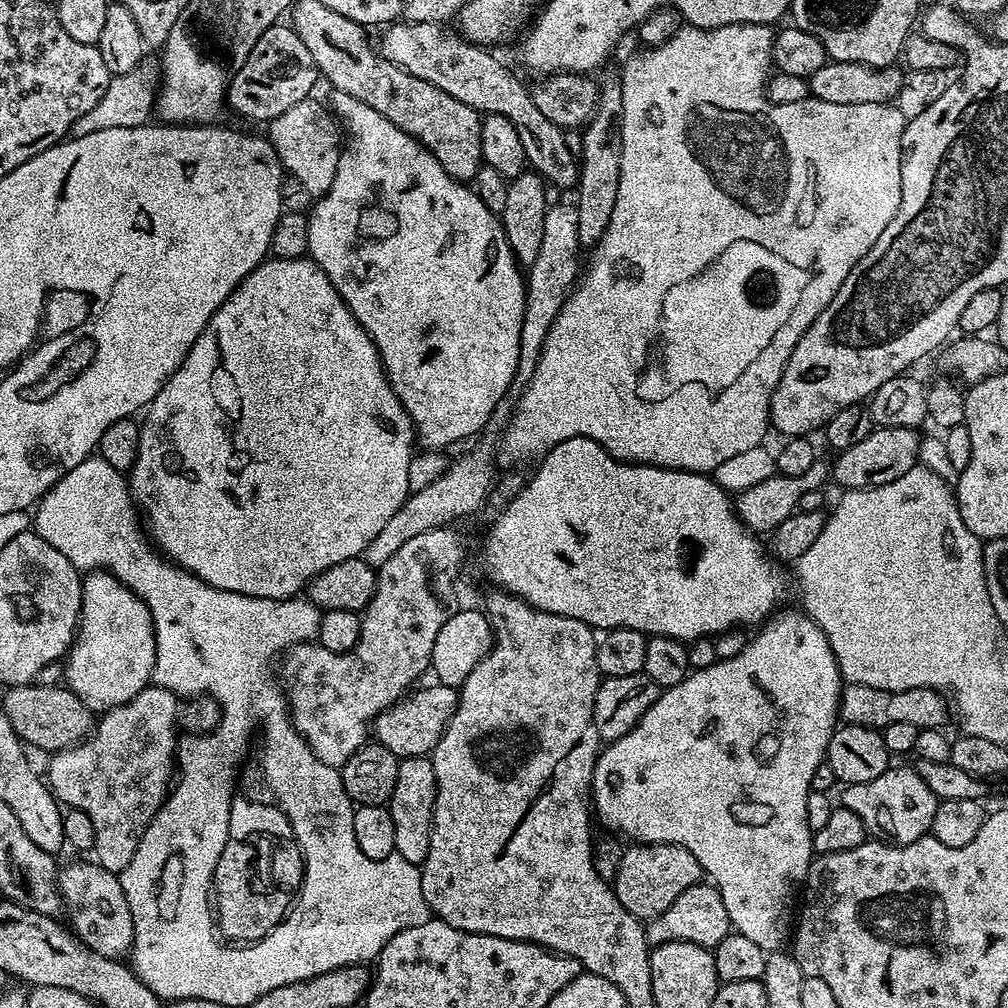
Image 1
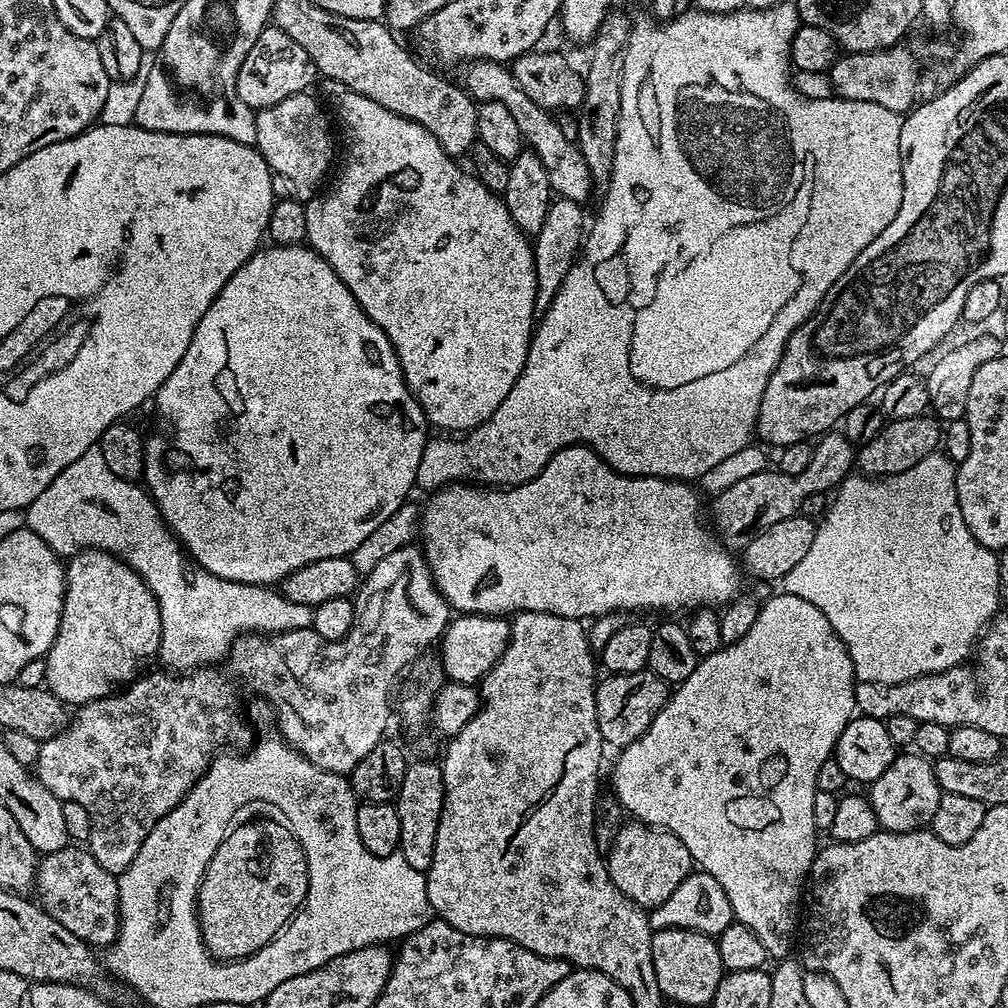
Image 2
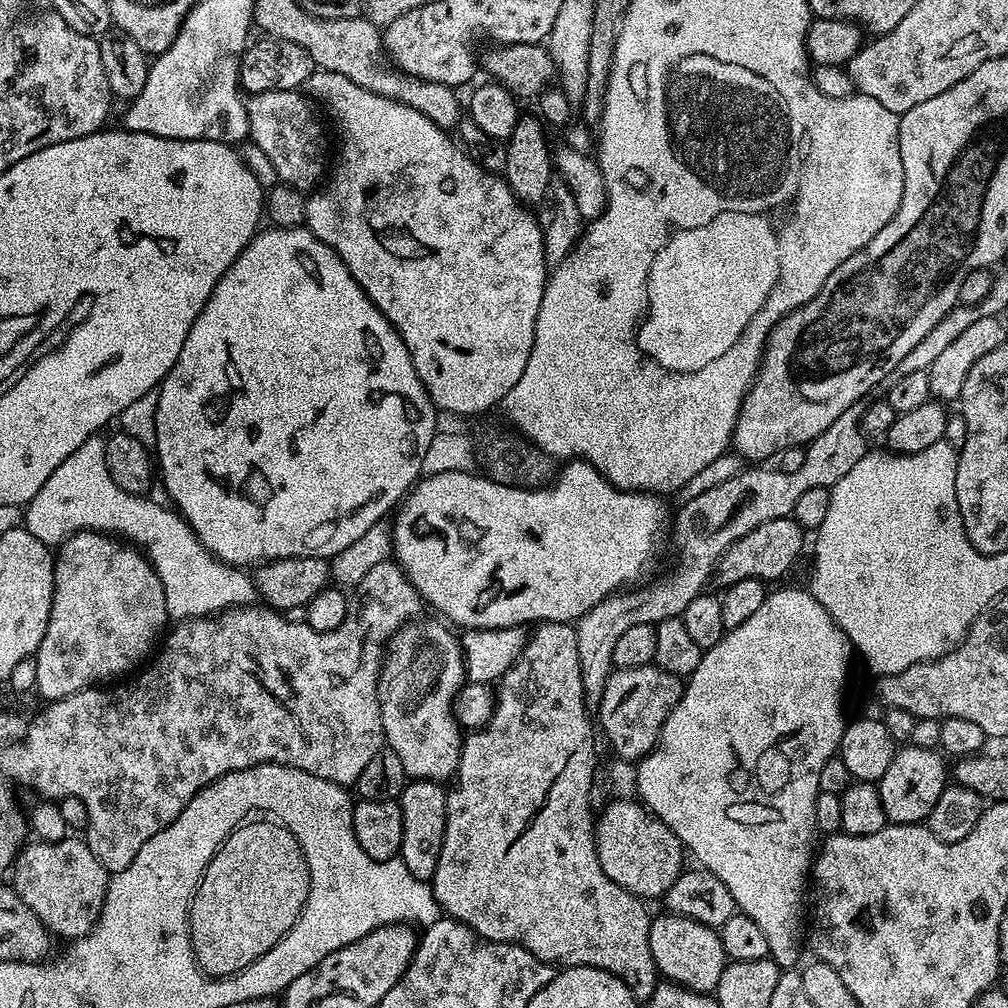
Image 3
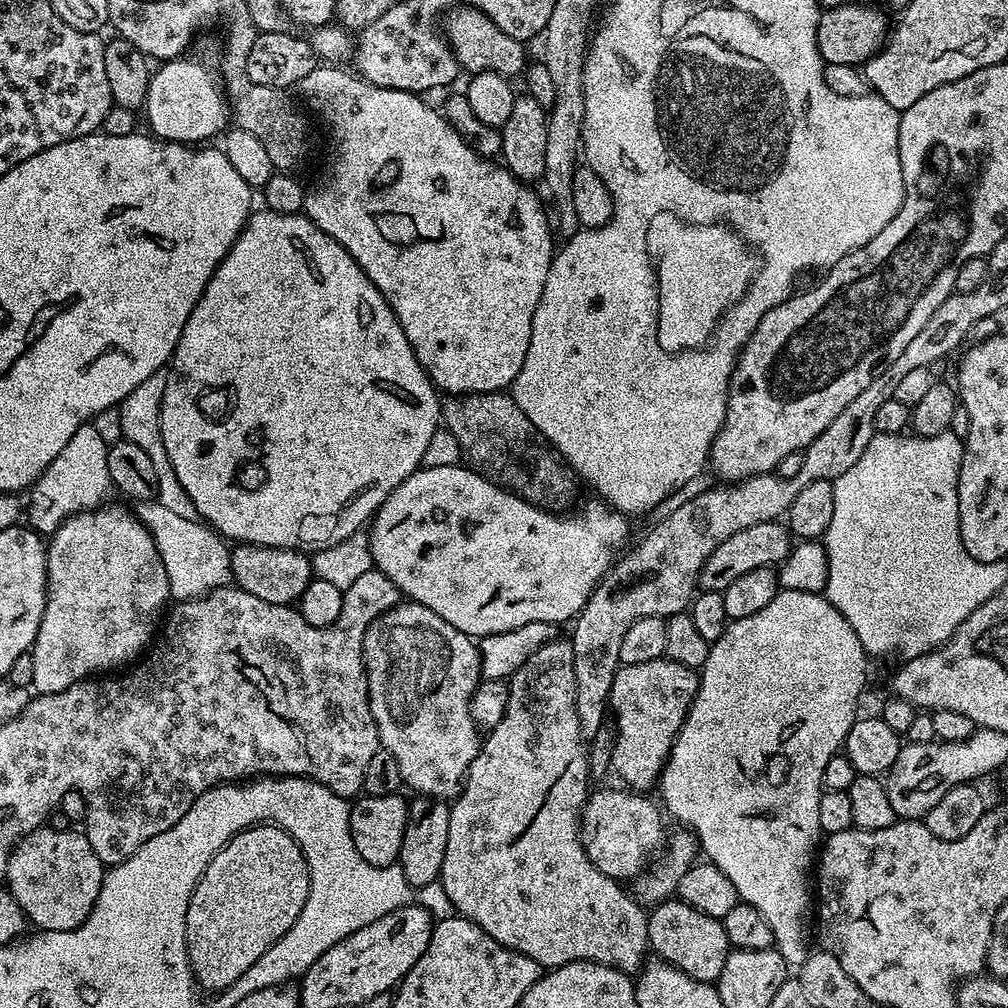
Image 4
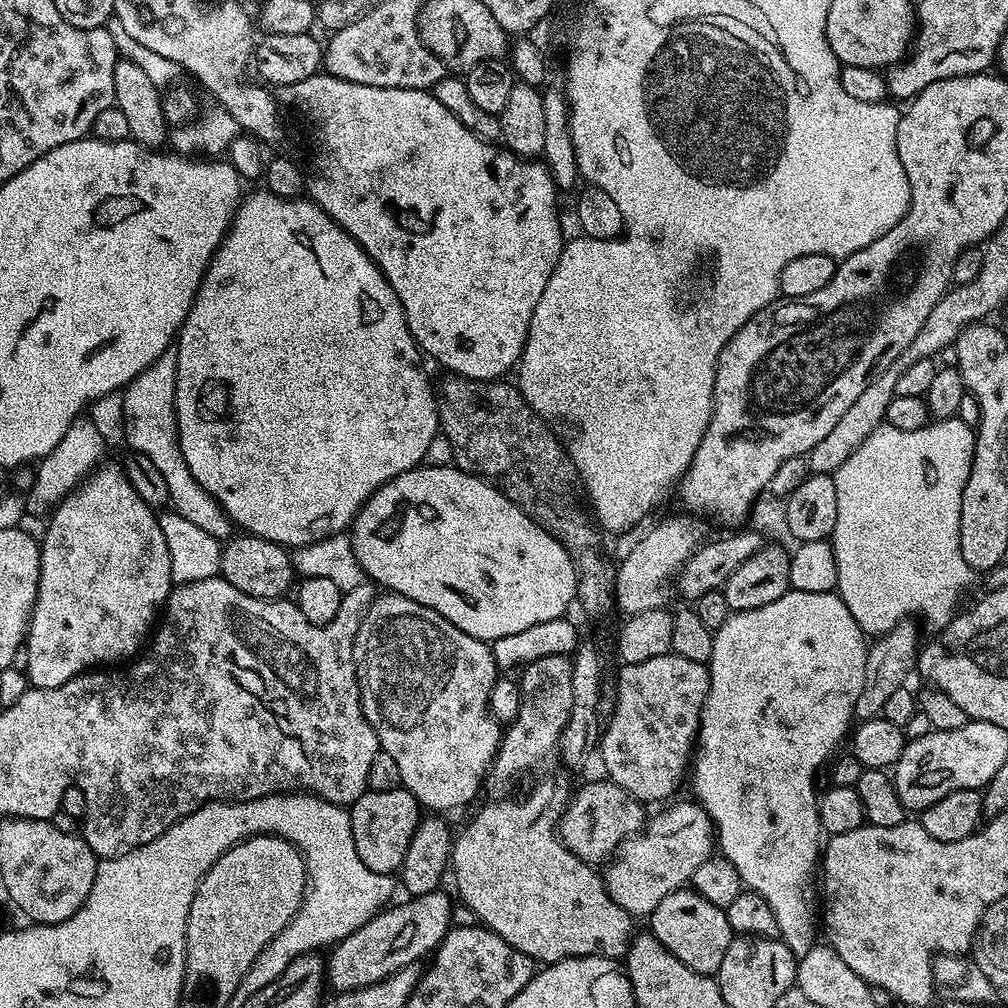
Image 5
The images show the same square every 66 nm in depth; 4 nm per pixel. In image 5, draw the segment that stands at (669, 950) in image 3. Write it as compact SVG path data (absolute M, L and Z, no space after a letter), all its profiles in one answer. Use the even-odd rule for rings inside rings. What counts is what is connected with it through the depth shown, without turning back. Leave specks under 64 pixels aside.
M685 886L674 890L674 894L666 894L662 902L652 911L650 931L656 936L678 962L686 962L690 970L703 976L715 977L722 966L722 957L726 954L726 946L730 946L733 930L728 921L725 909L714 906L714 902L706 902L702 894Z

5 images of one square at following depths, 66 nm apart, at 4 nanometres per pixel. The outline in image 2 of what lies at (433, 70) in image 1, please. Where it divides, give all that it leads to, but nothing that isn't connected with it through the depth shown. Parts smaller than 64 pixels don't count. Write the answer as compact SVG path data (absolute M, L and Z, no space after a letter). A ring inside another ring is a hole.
M473 60L464 70L462 87L473 100L501 103L510 110L511 117L518 124L523 143L548 171L553 193L557 197L573 200L575 204L587 205L588 195L594 191L590 168L586 166L586 160L582 158L576 142L565 139L562 135L557 117L549 109L530 102L529 96L522 91L522 86L518 86L511 71L503 63L495 60Z

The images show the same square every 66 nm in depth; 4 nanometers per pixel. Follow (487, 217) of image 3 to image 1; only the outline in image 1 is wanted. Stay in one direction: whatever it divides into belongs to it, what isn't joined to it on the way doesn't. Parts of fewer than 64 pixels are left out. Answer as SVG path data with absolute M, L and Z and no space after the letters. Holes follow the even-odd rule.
M333 91L331 111L334 113L343 132L342 147L338 158L338 174L334 174L334 182L330 182L330 190L315 201L308 217L308 256L330 278L334 290L346 302L346 306L354 314L354 318L370 334L370 338L380 351L380 361L384 364L384 373L388 376L394 394L402 402L402 406L410 414L412 425L416 427L416 439L425 449L448 450L451 444L459 440L468 440L475 432L484 432L488 420L494 414L498 402L509 395L508 387L513 387L518 370L518 354L522 342L522 322L524 321L524 290L526 276L514 254L510 250L510 242L506 240L506 230L495 212L486 210L486 202L478 198L478 194L465 181L456 180L410 134L398 130L390 118L382 118L378 110L370 110L366 102L358 102L358 98L350 98L350 94Z

